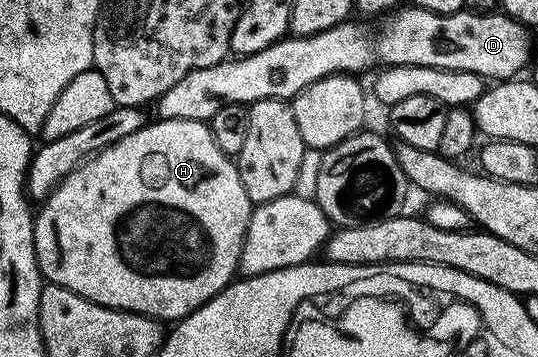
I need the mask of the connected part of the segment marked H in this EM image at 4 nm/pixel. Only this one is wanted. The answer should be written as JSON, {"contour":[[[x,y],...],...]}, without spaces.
{"contour":[[[200,119],[165,121],[157,120],[157,125],[148,123],[144,129],[122,139],[112,148],[100,153],[91,163],[73,170],[60,182],[43,202],[44,210],[35,218],[36,258],[40,264],[43,280],[69,294],[83,297],[85,301],[101,308],[115,309],[122,313],[139,313],[141,317],[151,317],[157,322],[179,323],[192,316],[206,303],[210,303],[222,290],[237,280],[240,260],[250,227],[254,204],[249,199],[246,187],[241,185],[237,162],[220,149],[211,128]]]}

